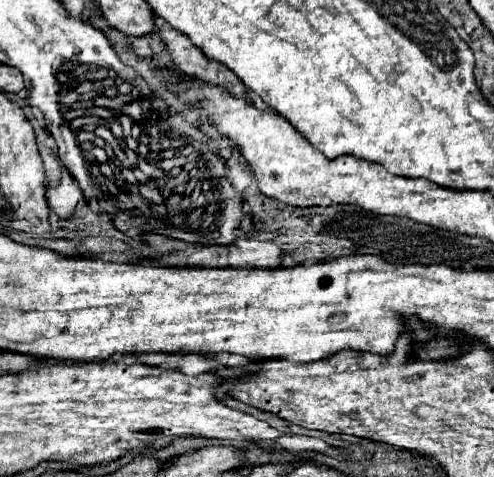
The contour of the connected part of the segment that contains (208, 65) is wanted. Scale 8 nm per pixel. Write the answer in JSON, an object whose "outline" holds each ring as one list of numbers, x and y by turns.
{"outline":[[167,23,159,29,159,35,167,47,167,51,171,53,173,65,189,75,189,77,197,77,203,79,207,83,217,83,225,89,229,89,235,97,247,97,245,85,233,75,233,71,229,71,223,63,217,63,213,59,209,59,199,47,195,47,187,35,173,31,173,27,169,27]]}

